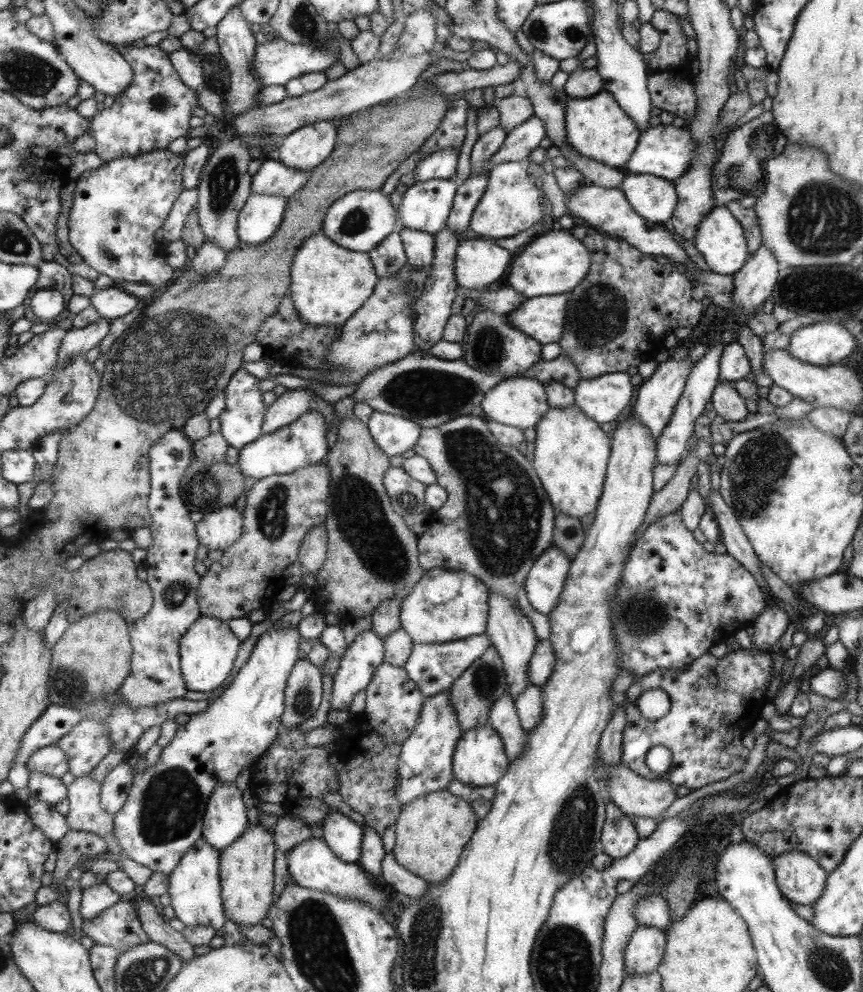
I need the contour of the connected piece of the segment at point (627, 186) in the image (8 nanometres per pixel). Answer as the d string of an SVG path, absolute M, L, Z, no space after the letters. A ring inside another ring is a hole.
M626 173L621 190L632 208L652 224L669 224L679 196L675 183L662 176Z

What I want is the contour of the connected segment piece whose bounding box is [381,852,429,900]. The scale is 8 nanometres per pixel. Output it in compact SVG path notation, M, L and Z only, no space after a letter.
M388 852L385 855L381 866L384 884L392 887L394 891L409 896L411 900L418 899L428 893L429 884L398 865L393 852Z

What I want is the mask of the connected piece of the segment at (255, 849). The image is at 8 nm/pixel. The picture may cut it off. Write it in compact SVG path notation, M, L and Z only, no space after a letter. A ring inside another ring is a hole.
M260 823L249 824L247 831L230 847L222 850L219 873L222 874L223 908L238 926L261 924L274 903L275 837Z

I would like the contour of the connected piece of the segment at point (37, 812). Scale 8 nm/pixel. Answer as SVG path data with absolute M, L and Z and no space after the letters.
M31 796L26 802L28 803L32 820L34 820L40 828L43 828L44 832L47 833L47 835L56 843L60 842L60 840L62 840L68 832L71 831L68 817L64 816L64 814L60 814L56 805L44 802L43 800L34 798L33 796Z

